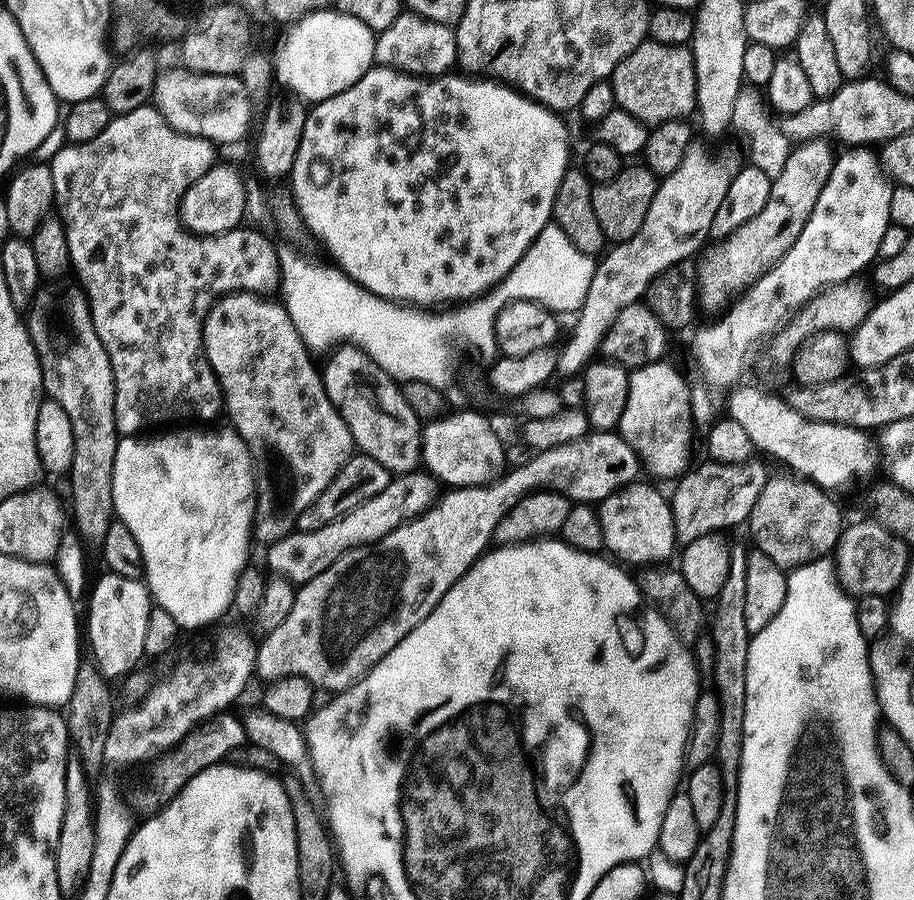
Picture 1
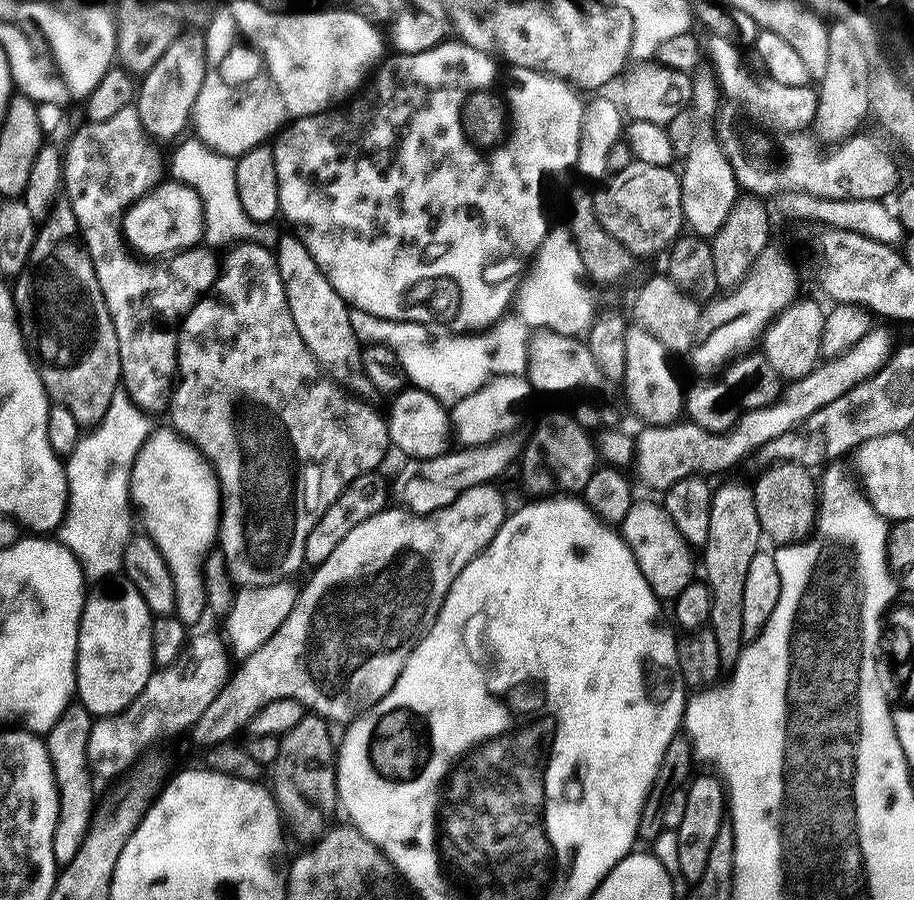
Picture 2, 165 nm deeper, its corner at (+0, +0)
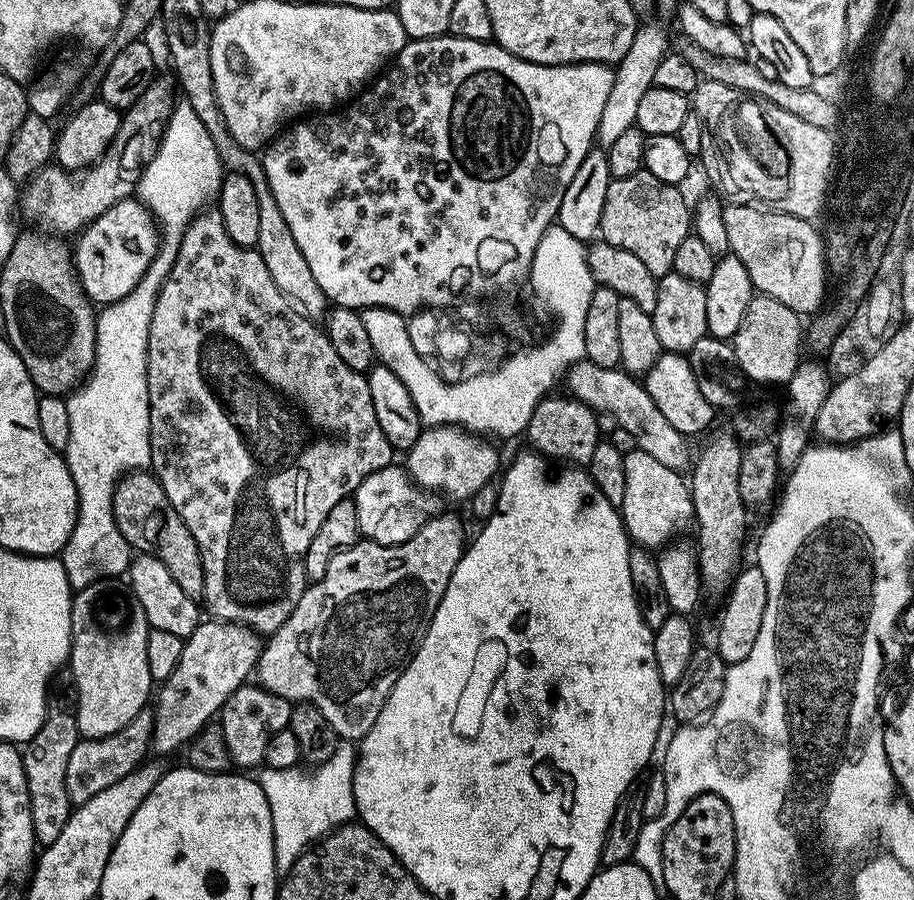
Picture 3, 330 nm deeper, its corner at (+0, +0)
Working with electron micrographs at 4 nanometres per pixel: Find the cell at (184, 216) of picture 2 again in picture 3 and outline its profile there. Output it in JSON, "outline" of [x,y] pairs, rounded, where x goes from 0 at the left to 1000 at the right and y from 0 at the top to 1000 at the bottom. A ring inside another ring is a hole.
{"outline":[[[149,220],[129,224],[86,259],[88,268],[81,271],[83,308],[102,339],[129,336],[151,318],[175,277],[175,259],[171,241]]]}

